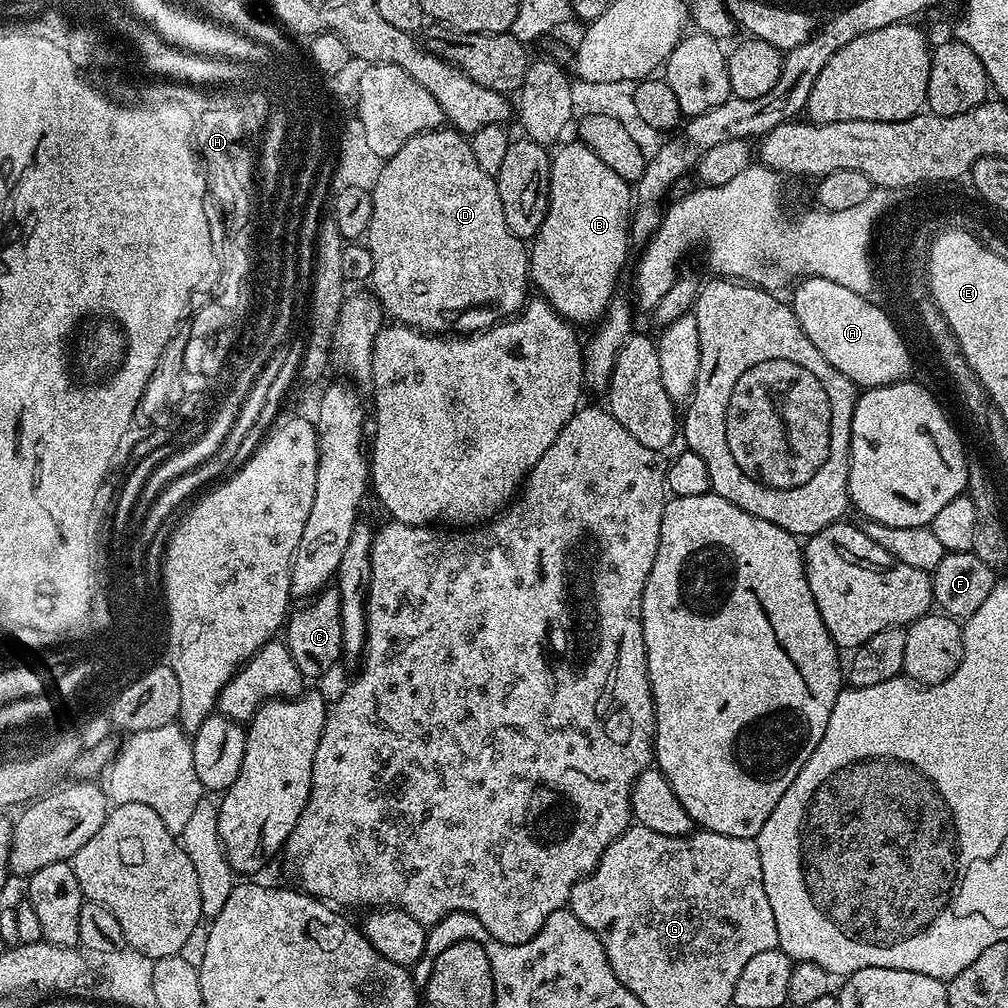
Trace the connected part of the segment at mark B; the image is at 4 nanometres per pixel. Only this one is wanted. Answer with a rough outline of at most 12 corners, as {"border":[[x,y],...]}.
{"border":[[590,146],[551,153],[530,280],[599,321],[628,260],[634,192]]}

